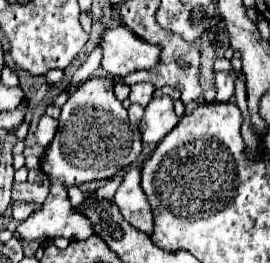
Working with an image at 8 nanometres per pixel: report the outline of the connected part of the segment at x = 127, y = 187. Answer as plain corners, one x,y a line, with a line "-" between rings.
135,164
125,172
125,178
123,178
119,190
115,192
113,202
119,206
125,220
131,222
131,226
135,226
137,230
141,230
145,234
151,234
153,214
151,214
151,206
141,190
141,186
139,186
139,178
141,178
139,170
141,170
141,164

